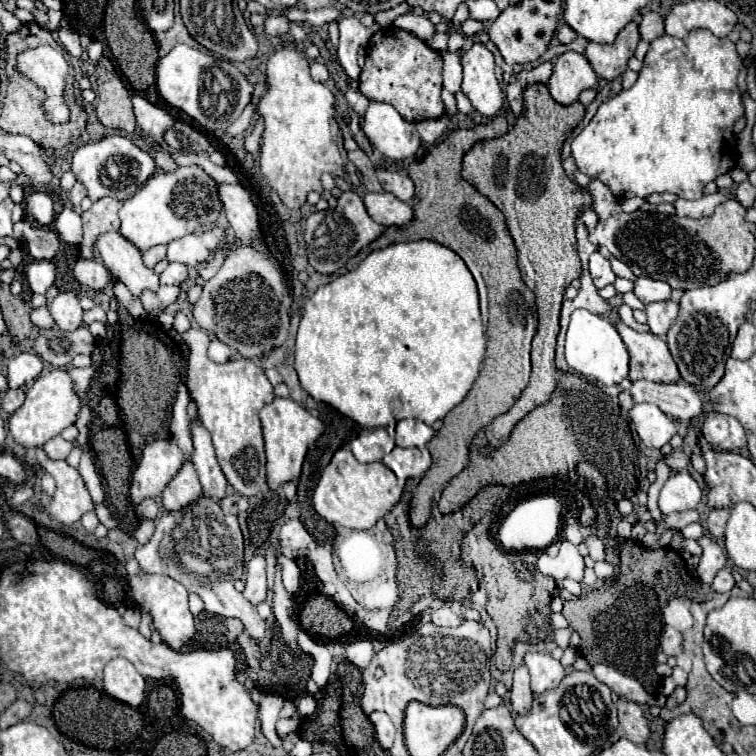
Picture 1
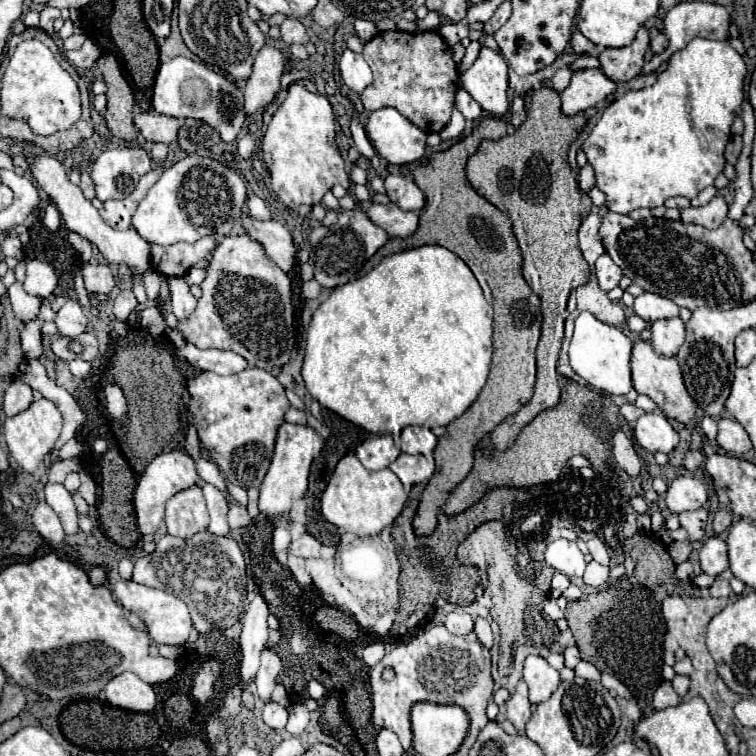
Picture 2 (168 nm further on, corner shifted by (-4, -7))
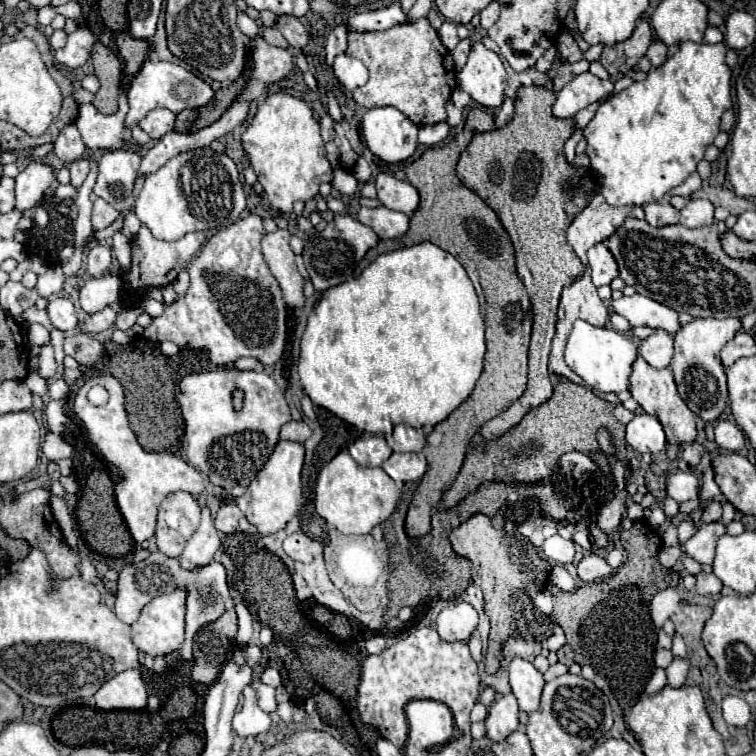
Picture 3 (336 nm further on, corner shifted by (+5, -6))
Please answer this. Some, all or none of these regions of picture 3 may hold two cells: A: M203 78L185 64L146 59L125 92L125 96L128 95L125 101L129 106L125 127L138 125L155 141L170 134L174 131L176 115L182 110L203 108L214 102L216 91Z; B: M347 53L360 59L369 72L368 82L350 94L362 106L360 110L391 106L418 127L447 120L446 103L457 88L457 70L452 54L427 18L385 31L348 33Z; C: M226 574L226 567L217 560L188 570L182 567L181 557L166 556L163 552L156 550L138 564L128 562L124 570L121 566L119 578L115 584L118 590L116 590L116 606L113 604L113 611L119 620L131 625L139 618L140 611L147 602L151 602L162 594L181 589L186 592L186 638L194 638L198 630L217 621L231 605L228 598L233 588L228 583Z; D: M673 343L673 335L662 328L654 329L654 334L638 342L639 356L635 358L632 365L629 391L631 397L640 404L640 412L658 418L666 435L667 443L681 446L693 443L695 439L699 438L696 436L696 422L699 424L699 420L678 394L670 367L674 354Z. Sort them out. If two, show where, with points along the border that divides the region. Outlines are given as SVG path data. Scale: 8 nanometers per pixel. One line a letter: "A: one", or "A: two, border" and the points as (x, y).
A: two, border (176, 114), (169, 109), (155, 108), (144, 115), (137, 124)
B: one
C: one
D: two, border (639, 356), (641, 355), (654, 367), (669, 366)

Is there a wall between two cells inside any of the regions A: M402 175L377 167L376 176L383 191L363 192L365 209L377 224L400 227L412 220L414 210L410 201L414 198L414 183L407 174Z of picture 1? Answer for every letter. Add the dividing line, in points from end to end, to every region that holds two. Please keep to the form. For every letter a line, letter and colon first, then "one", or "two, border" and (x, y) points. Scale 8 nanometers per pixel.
A: two, border (383, 191), (388, 191), (409, 203)

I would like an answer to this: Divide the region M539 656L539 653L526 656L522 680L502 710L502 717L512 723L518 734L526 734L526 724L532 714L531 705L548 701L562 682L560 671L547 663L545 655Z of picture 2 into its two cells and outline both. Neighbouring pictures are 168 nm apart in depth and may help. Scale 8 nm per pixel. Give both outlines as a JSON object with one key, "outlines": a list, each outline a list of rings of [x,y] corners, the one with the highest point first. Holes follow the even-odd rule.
{"outlines":[[[[539,653],[528,654],[522,670],[522,681],[527,683],[528,698],[533,705],[548,701],[562,682],[560,671],[547,663],[545,655],[539,656]]],[[[520,680],[516,688],[504,704],[502,717],[512,723],[518,734],[526,734],[526,724],[528,724],[532,714],[532,703],[528,698],[528,687],[525,681]]]]}

